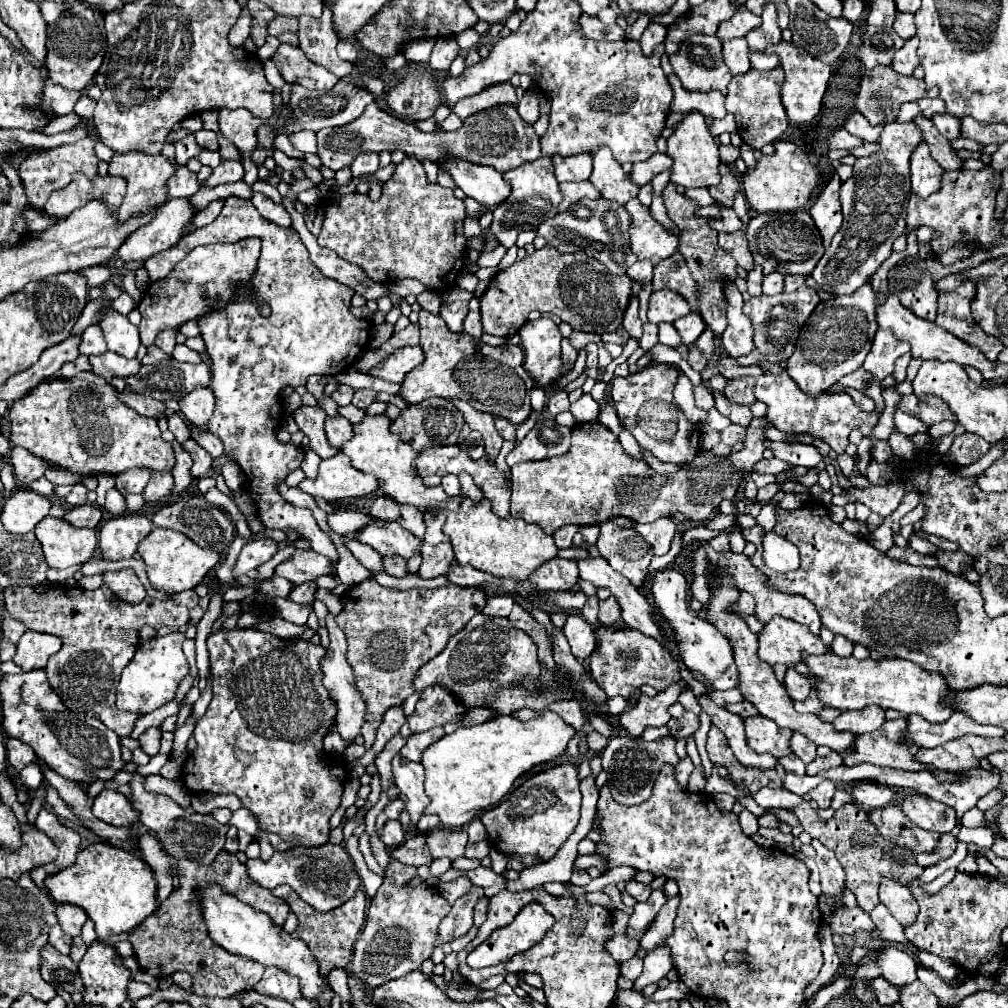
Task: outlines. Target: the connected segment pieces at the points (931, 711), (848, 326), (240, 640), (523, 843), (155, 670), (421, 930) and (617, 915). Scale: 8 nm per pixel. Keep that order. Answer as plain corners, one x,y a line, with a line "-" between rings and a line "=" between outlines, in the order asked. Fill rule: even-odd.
825,652
821,656
807,656
807,660
803,660
805,666
809,668
811,676
815,678
813,688
817,690
817,698
827,706
827,708
837,708
837,710
861,710
865,706
881,706
883,710
893,708
905,716
909,714
919,714
929,722
945,722
953,710
943,706
943,696
947,696
947,684
943,680
941,674
937,672
925,672
923,668
915,666
913,662
907,662
903,658
881,658
881,660
857,660
853,656
841,658
835,652
=
869,284
859,288
859,292
855,292
853,296
819,302
807,324
803,324
799,340
795,344
795,352
787,360
785,370
803,392
813,396
825,392
835,382
839,382
841,376
855,372
863,364
875,332
875,294
=
219,630
213,632
207,638
207,648
209,648
209,658
211,658
211,686
213,686
213,700
205,712
205,716
197,722
197,730
195,730
195,738
197,738
197,750
189,754
187,764
183,766
183,782
191,792
213,792
213,794
237,794
239,800
243,802
243,806
247,810
251,810
257,820
259,820
259,828
267,830
267,832
277,832
285,842
293,842
293,844
303,844
303,846
321,846
327,842
329,836
329,818
333,816
333,812
337,810
339,802
341,802
341,794
343,794
343,782
347,778
345,768
327,768
325,762
321,762
321,758
317,756
319,750
323,748
323,736
329,732
331,724
333,724
333,716
335,716
335,704
329,698
327,690
321,684
321,670
319,670
319,660
325,656
325,648
323,646
313,646
311,642
291,642
291,640
279,640
275,636
269,634
261,634
255,630
-
307,790
311,790
313,794
307,796
=
567,762
529,776
521,786
517,786
517,790
509,792
509,796
501,804
483,812
479,820
487,830
489,844
497,852
505,856
529,854
551,860
561,844
573,834
579,822
579,808
579,778
575,768
=
175,631
165,636
155,636
153,640
139,644
131,664
127,664
117,684
117,708
147,714
175,698
179,682
190,673
187,658
182,650
185,639
184,633
=
393,860
389,866
395,868
387,872
377,894
371,898
367,920
359,932
349,964
351,976
363,980
369,988
377,988
387,980
395,980
421,968
423,960
433,954
433,944
439,936
439,922
451,910
449,902
431,886
423,884
417,888
407,888
405,882
409,876
405,874
405,864
=
614,910
612,913
612,921
615,934
625,934
629,915
621,910

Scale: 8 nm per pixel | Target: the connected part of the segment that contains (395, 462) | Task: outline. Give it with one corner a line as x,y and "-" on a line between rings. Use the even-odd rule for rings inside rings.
365,416
363,422
353,424
353,438
343,446
343,452
351,458
353,468
359,472
375,474
379,480
379,492
395,498
401,504
413,504
417,508
427,508
431,504
443,506
447,510
457,510
461,496
455,498
445,498
445,492
441,488
427,488
423,482
415,476
413,468
413,456
417,456
417,450
413,450
409,444
401,442
399,436
389,432
389,418
387,416

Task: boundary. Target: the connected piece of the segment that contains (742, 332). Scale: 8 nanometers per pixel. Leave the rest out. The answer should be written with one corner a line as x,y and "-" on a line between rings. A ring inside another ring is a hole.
719,278
719,282
723,286
723,294
727,296
727,320
729,320
721,336
721,344
731,358
737,358
753,350
753,326
749,316
745,316
741,310
743,298
735,282
727,278

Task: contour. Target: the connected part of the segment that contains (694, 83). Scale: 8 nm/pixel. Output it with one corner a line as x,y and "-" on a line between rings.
695,34
685,40
669,60
687,90
727,92
731,72
721,58
721,40
717,36

